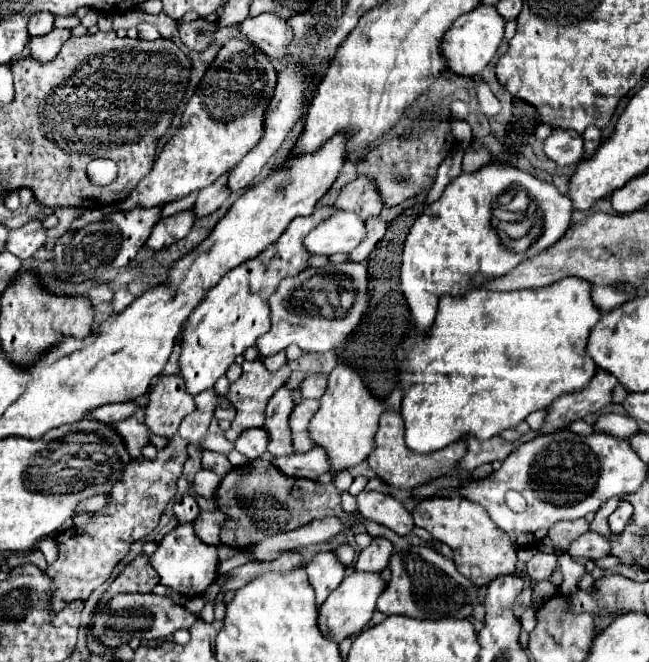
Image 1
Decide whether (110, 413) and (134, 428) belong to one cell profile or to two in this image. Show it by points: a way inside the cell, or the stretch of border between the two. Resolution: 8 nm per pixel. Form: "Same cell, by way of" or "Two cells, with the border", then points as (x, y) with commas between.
Two cells, with the border (109, 424), (120, 422), (121, 420), (127, 419), (128, 417), (130, 417), (130, 415), (136, 414), (140, 408)

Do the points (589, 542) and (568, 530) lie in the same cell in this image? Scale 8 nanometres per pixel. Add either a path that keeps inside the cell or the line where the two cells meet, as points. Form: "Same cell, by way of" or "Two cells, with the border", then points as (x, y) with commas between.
Two cells, with the border (567, 552), (568, 545), (572, 541), (574, 541), (574, 539), (580, 538), (580, 535), (584, 535), (584, 533), (587, 533), (589, 530)

